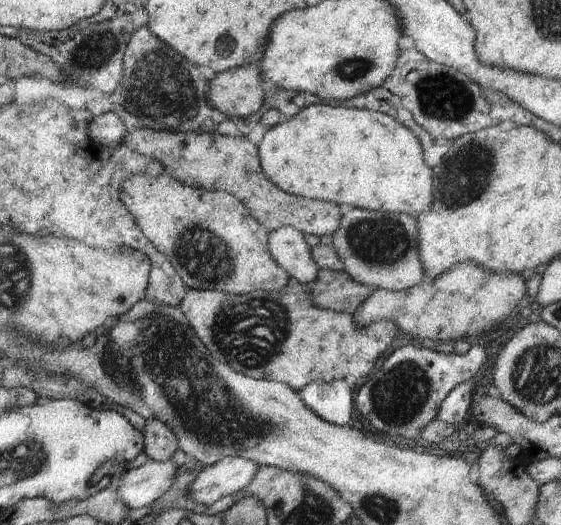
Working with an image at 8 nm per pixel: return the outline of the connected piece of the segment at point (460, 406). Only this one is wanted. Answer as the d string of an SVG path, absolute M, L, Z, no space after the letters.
M470 379L454 388L442 401L436 420L444 423L461 423L472 407L472 397L476 387L478 387L476 382Z

